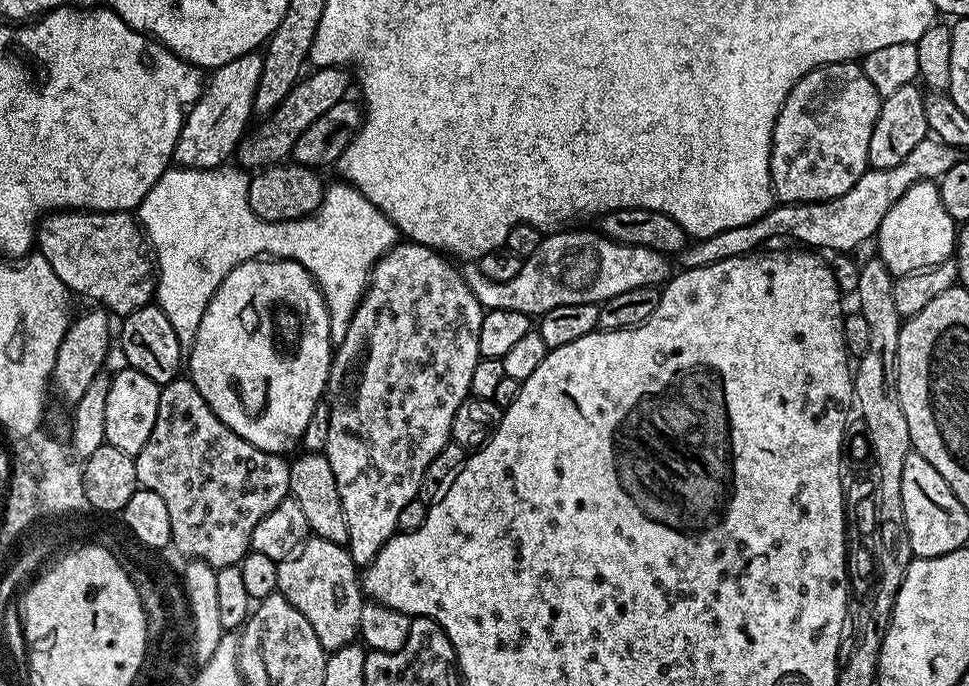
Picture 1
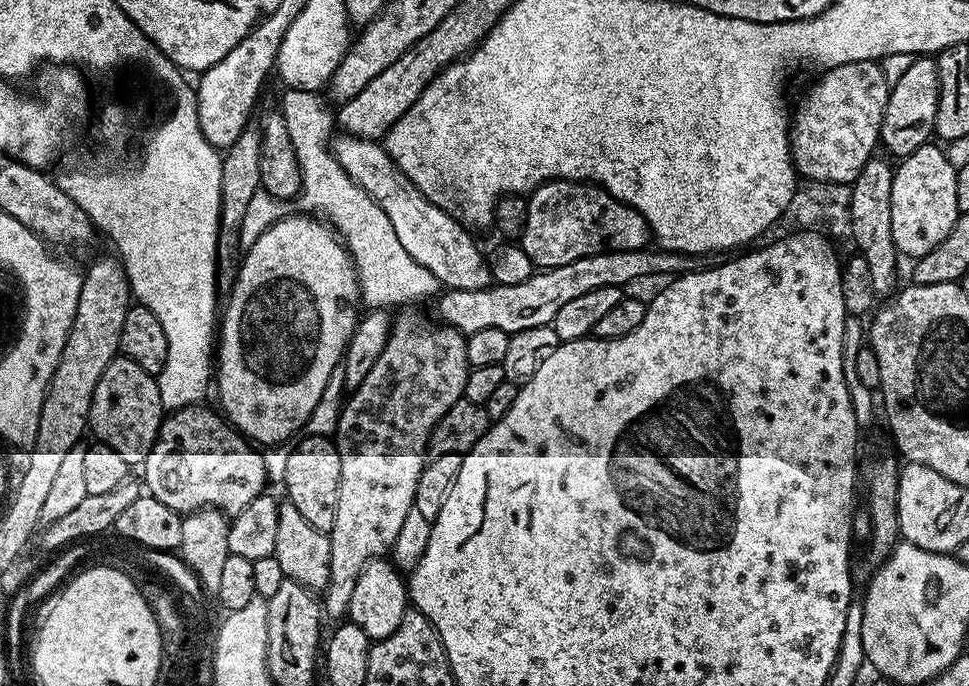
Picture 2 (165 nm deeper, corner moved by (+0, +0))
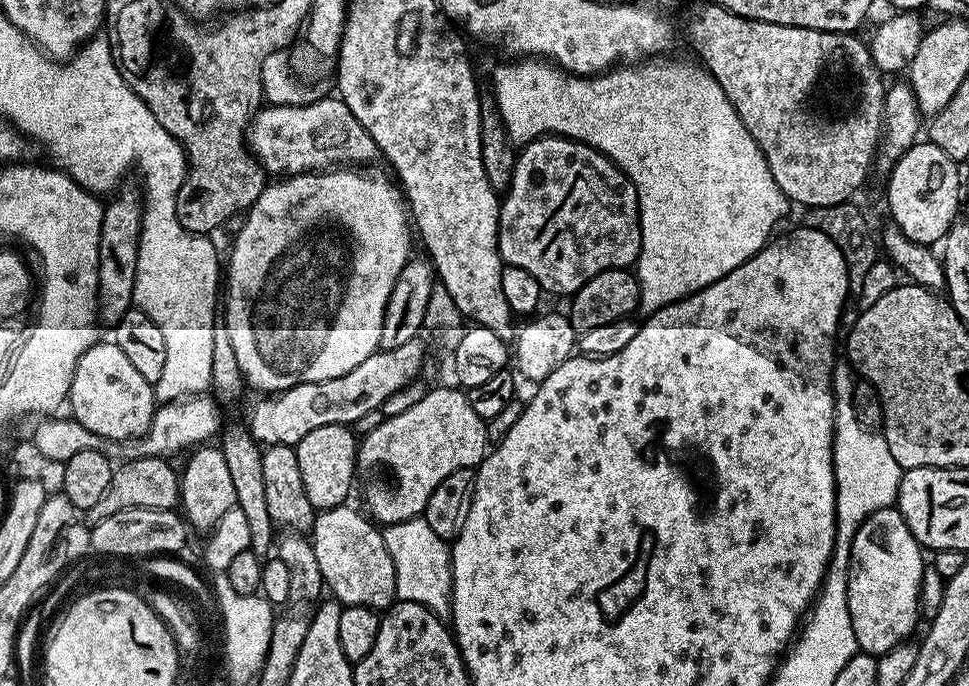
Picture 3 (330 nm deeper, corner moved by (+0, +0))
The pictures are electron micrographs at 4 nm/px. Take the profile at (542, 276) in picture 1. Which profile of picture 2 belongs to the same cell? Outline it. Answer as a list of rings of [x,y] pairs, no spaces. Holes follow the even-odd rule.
[[[340,134],[331,141],[330,147],[342,170],[346,170],[346,174],[350,174],[350,178],[354,178],[354,182],[386,210],[386,218],[394,225],[394,234],[398,234],[398,242],[402,242],[406,254],[410,254],[418,266],[426,266],[440,285],[445,289],[482,290],[492,284],[488,265],[482,262],[482,252],[480,256],[480,248],[472,237],[475,235],[451,211],[423,196],[388,157],[383,143]]]

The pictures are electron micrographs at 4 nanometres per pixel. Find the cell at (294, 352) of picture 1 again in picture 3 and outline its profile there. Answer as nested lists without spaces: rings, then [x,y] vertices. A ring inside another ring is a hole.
[[[317,170],[315,172],[305,172],[303,174],[292,174],[287,178],[281,179],[279,182],[269,183],[264,189],[264,193],[255,200],[251,208],[247,209],[246,215],[243,217],[244,225],[240,228],[240,233],[236,236],[236,241],[232,244],[232,257],[228,260],[228,268],[226,264],[226,286],[228,282],[228,297],[222,300],[222,324],[227,328],[230,336],[230,343],[234,346],[235,357],[238,360],[238,366],[241,368],[241,374],[244,377],[245,385],[249,389],[257,388],[260,394],[279,394],[293,388],[299,384],[306,382],[322,382],[326,378],[338,378],[342,374],[350,374],[350,370],[354,370],[354,366],[358,366],[358,362],[366,362],[366,358],[370,358],[370,354],[374,354],[380,348],[379,338],[382,333],[382,322],[386,314],[387,300],[394,290],[395,282],[402,270],[408,264],[410,257],[413,255],[412,240],[414,244],[414,236],[410,231],[410,216],[406,211],[405,201],[402,199],[401,193],[398,191],[395,183],[387,184],[384,180],[371,180],[368,176],[363,176],[360,172],[336,172],[337,170]]]

